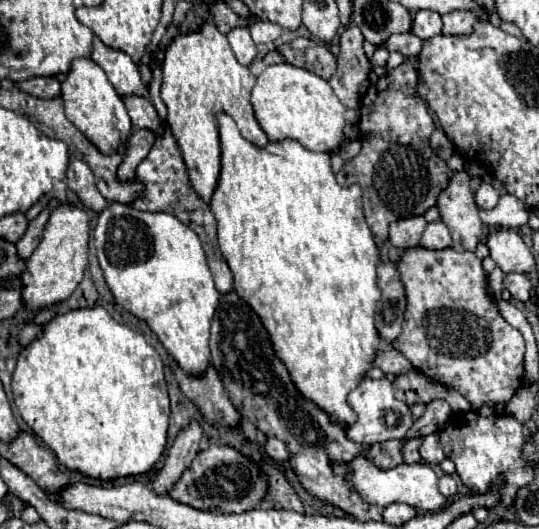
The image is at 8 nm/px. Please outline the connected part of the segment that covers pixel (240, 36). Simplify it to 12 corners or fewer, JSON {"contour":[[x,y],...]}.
{"contour":[[249,27],[227,33],[229,45],[241,65],[257,57]]}

